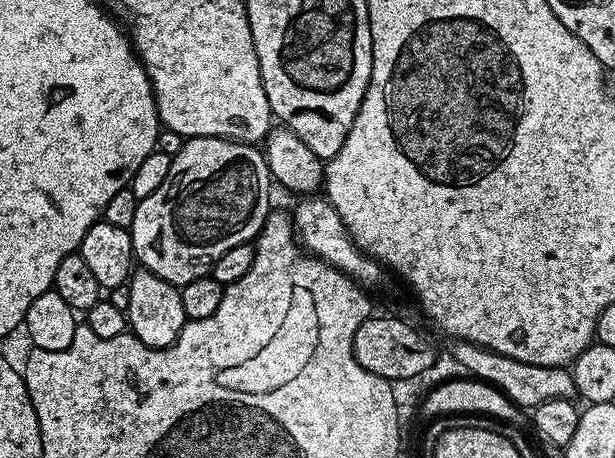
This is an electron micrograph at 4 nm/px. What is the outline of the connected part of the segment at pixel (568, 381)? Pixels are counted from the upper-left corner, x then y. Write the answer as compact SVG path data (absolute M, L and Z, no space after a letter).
M455 340L450 349L454 361L463 365L471 378L477 378L494 386L515 405L523 410L532 411L540 403L548 399L571 399L575 396L574 374L565 365L556 367L540 367L536 363L520 363L508 355L500 355L496 351L486 349L482 345L474 345L470 341Z

